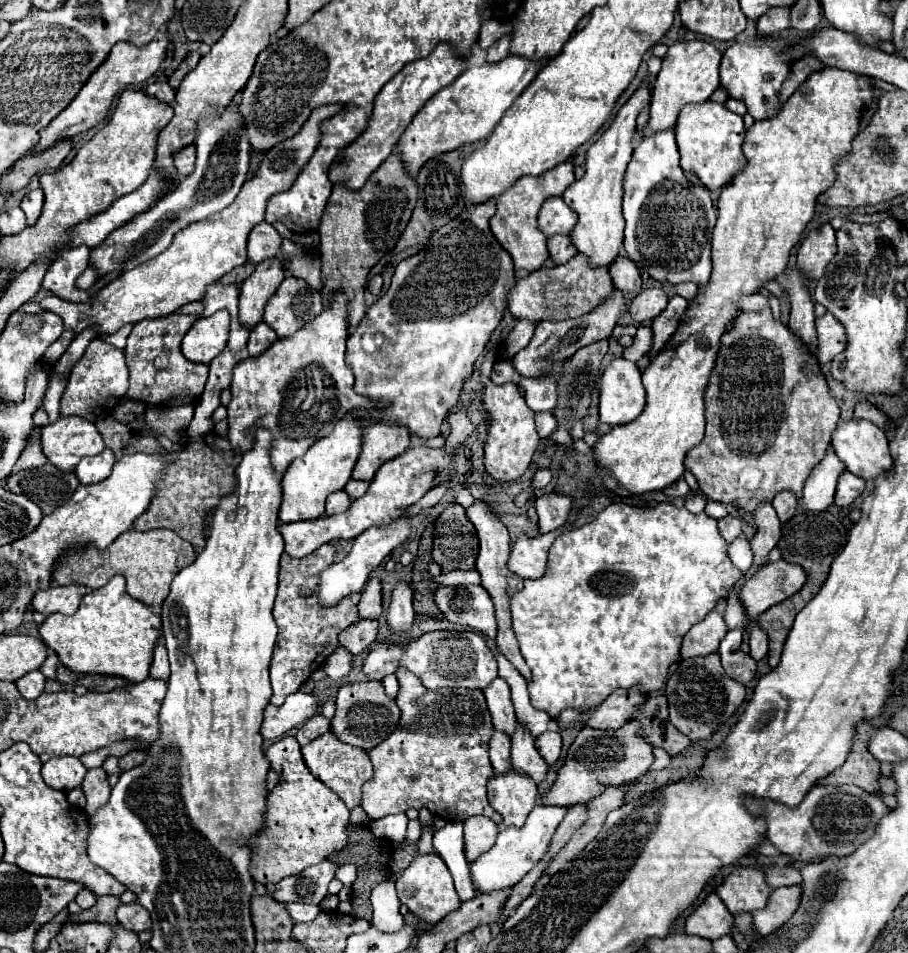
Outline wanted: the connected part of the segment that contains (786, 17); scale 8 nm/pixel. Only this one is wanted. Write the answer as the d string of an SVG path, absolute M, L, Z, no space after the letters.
M772 8L758 20L756 32L760 36L774 36L774 34L786 30L788 26L790 26L790 10L788 8Z

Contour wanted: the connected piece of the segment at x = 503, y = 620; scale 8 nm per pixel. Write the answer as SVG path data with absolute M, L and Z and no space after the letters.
M476 502L474 506L468 508L468 518L470 522L476 526L478 530L478 538L480 538L480 554L478 554L478 560L476 560L476 570L480 572L482 576L482 586L486 588L486 592L490 594L494 606L496 606L496 620L498 620L498 636L496 636L496 646L498 650L514 664L514 668L526 678L526 680L532 680L530 676L530 668L528 664L524 662L522 654L520 654L520 648L518 648L518 640L514 636L514 630L512 630L512 618L510 618L510 596L516 594L518 590L522 590L522 584L524 580L520 576L514 576L514 572L508 570L508 558L510 558L510 550L512 550L512 544L510 544L510 536L508 536L508 530L506 526L500 522L500 518L492 512L486 510L486 504L484 502Z

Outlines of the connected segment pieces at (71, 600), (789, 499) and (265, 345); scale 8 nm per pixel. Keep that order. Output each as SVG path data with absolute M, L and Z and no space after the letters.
M80 584L50 586L48 590L38 590L34 594L32 608L44 616L50 616L54 612L70 616L78 610L78 604L86 592L88 592L88 588L80 586Z
M778 492L778 496L772 500L772 506L774 506L780 522L786 524L796 514L798 498L792 492Z
M260 322L248 338L248 352L250 356L260 356L264 350L268 350L274 342L276 342L276 334L274 330L270 330L270 326L266 322Z

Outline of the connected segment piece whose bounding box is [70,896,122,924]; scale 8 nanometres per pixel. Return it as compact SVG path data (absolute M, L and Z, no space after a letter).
M98 896L98 904L94 904L94 908L88 908L76 916L70 916L70 922L116 924L116 908L120 904L122 904L122 900L116 896Z

